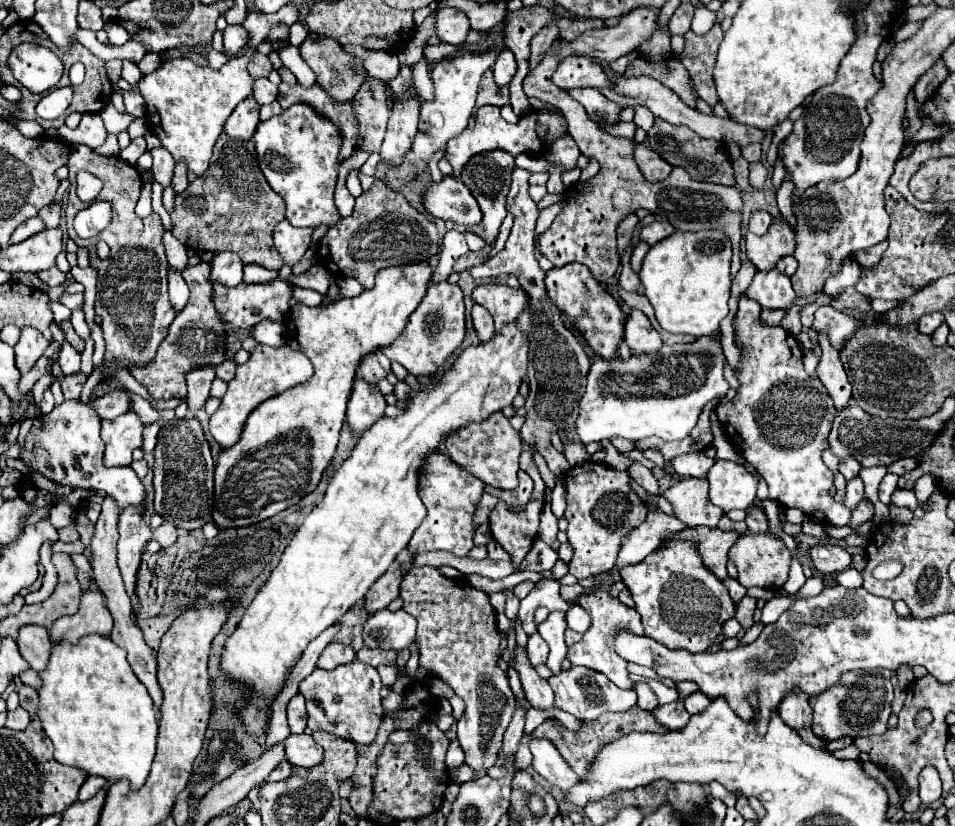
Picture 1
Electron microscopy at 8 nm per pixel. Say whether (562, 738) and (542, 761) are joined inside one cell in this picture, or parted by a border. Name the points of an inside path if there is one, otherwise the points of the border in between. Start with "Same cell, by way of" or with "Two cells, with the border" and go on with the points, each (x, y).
Two cells, with the border (531, 736), (538, 739), (548, 738), (551, 740), (557, 747), (557, 750), (564, 756), (565, 762), (580, 778)

